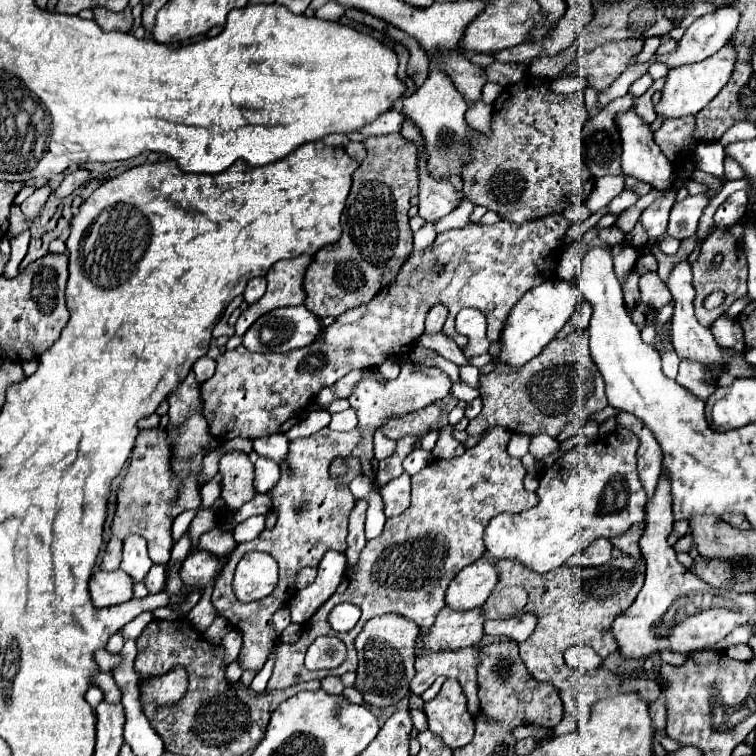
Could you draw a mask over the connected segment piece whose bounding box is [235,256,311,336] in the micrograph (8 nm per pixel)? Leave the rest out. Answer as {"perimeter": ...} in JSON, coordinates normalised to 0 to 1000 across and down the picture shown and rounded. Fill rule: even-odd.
{"perimeter":[[[411,339],[388,341],[388,344],[369,344],[353,360],[353,386],[351,392],[329,405],[311,429],[311,442],[321,444],[327,434],[348,415],[374,405],[390,405],[403,399],[401,384],[401,362],[403,354],[411,349]]]}

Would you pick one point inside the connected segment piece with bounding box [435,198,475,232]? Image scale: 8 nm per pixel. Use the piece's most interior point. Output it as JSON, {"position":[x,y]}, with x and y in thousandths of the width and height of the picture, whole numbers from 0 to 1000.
{"position":[608,287]}

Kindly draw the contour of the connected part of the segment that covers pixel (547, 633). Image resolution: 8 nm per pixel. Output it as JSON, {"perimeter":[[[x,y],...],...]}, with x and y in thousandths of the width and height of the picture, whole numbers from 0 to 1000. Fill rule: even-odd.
{"perimeter":[[[821,735],[790,751],[745,746],[737,754],[726,754],[724,759],[697,754],[697,749],[687,741],[657,741],[655,746],[660,754],[657,780],[671,775],[689,775],[700,786],[694,804],[705,807],[713,817],[708,836],[692,852],[687,852],[687,868],[710,899],[729,902],[734,910],[739,910],[739,921],[745,926],[745,952],[731,963],[731,974],[747,974],[779,952],[780,938],[787,929],[769,929],[774,921],[769,921],[766,913],[755,913],[755,905],[750,905],[755,886],[747,881],[745,862],[761,852],[774,852],[787,862],[800,865],[816,860],[806,828],[811,817],[824,810],[824,804],[829,804],[845,786],[853,767],[853,738]],[[790,772],[795,778],[787,778]]]}

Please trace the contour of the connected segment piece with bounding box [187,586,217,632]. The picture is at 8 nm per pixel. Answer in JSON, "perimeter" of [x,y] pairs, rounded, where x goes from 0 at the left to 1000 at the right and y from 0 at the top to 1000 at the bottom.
{"perimeter":[[[276,775],[271,783],[269,783],[269,788],[266,788],[266,794],[263,794],[263,799],[247,812],[247,817],[253,820],[253,825],[258,828],[258,833],[263,833],[263,836],[271,836],[271,831],[284,820],[284,815],[287,815],[287,807],[282,804],[282,799],[279,799],[279,783],[282,783],[282,775]]]}

